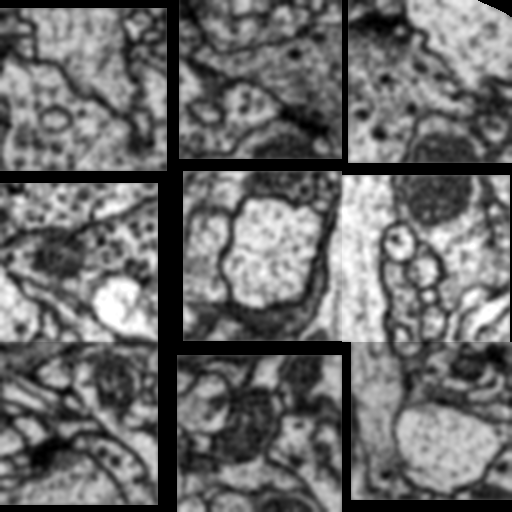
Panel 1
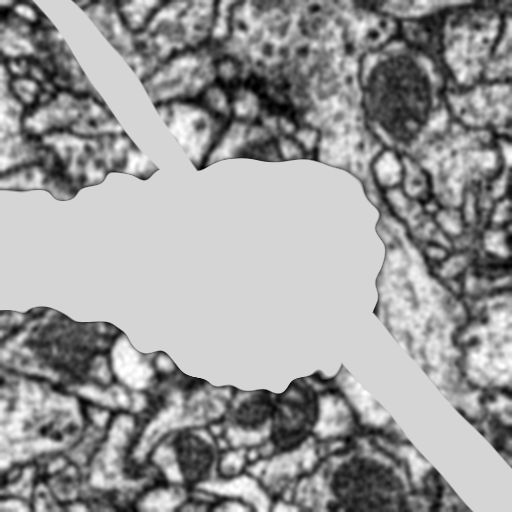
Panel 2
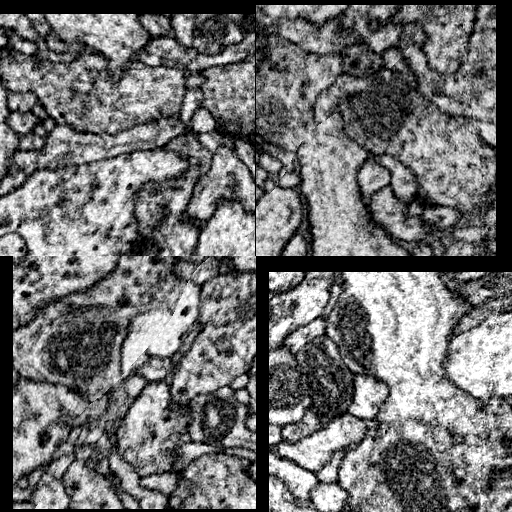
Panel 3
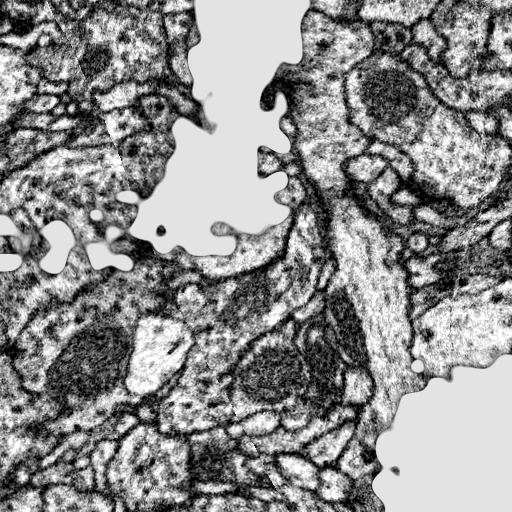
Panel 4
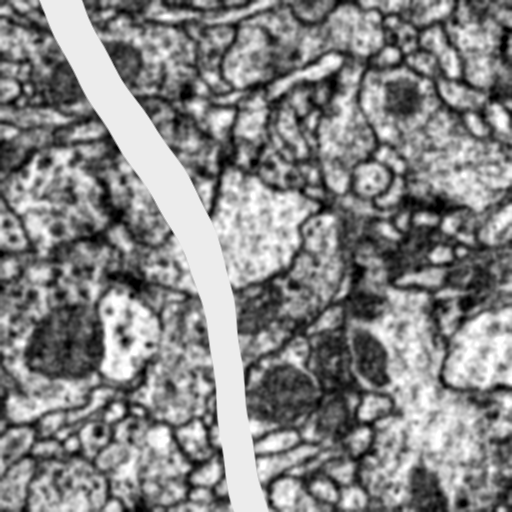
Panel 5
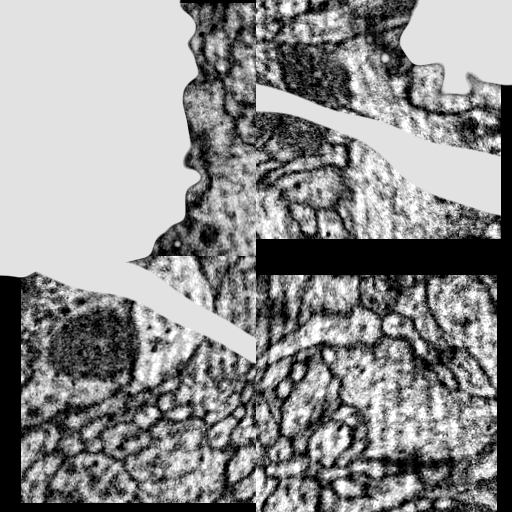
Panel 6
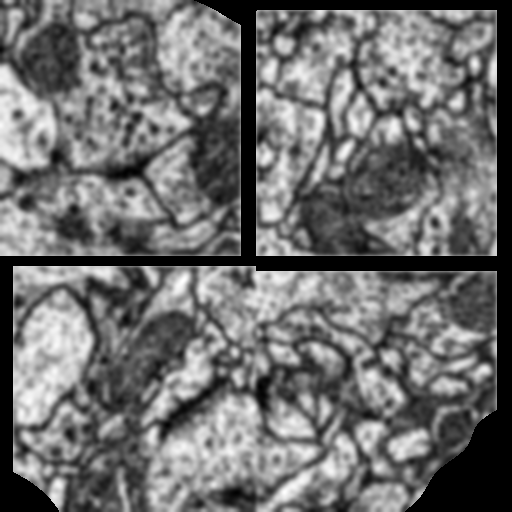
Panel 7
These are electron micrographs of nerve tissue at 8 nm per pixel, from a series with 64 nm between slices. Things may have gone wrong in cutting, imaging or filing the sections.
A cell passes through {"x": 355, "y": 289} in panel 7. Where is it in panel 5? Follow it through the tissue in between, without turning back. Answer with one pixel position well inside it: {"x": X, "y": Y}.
{"x": 253, "y": 233}

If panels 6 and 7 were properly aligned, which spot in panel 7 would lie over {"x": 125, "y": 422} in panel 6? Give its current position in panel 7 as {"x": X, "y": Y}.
{"x": 484, "y": 44}

